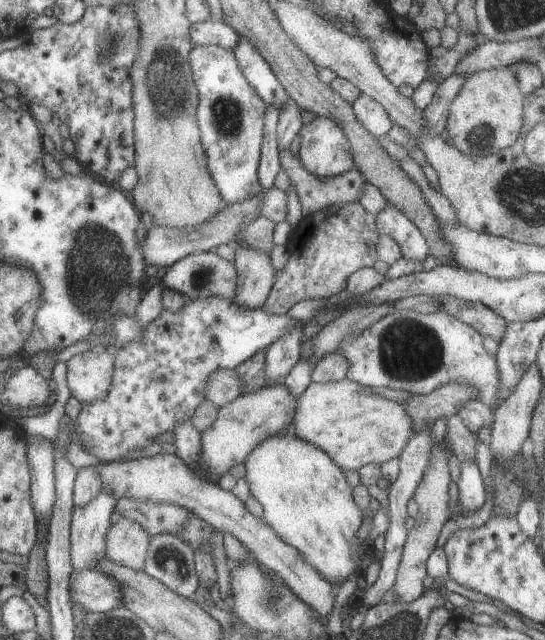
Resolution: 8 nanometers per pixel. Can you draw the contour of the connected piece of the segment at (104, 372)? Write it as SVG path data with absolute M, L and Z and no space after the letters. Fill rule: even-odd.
M94 349L70 361L69 383L82 404L100 402L110 396L115 380L117 358L114 350Z

